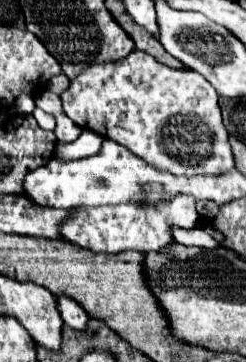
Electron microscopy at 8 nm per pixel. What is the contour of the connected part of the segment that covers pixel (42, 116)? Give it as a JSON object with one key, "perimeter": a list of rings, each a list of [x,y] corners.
{"perimeter":[[[34,109],[34,113],[32,113],[32,115],[36,117],[36,121],[38,121],[38,125],[40,125],[42,129],[48,129],[48,131],[52,131],[52,129],[54,129],[54,117],[52,117],[52,115],[44,113],[42,109]]]}

